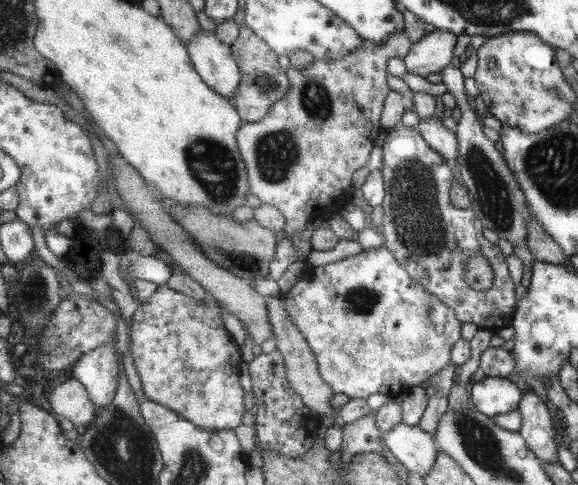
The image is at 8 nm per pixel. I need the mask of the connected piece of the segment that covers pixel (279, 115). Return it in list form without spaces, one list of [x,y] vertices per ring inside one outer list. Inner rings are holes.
[[[405,30],[400,32],[389,34],[386,41],[383,42],[383,46],[378,46],[374,42],[363,41],[362,49],[348,52],[346,55],[338,59],[320,59],[312,60],[312,64],[302,70],[292,69],[288,67],[286,74],[289,75],[289,90],[286,95],[274,103],[270,107],[269,113],[266,117],[259,122],[242,122],[236,132],[237,149],[240,151],[242,160],[245,163],[245,171],[250,178],[250,192],[260,200],[262,204],[269,204],[277,208],[284,219],[281,235],[283,237],[293,236],[294,232],[302,232],[305,226],[309,224],[309,221],[316,218],[317,214],[322,214],[323,219],[338,213],[339,210],[348,202],[351,202],[350,196],[352,196],[352,190],[350,190],[350,178],[352,178],[352,172],[362,168],[368,160],[368,154],[372,150],[372,142],[376,140],[378,132],[380,132],[380,116],[383,110],[384,98],[391,92],[386,84],[386,64],[390,58],[402,59],[410,49],[411,42],[406,36]]]

